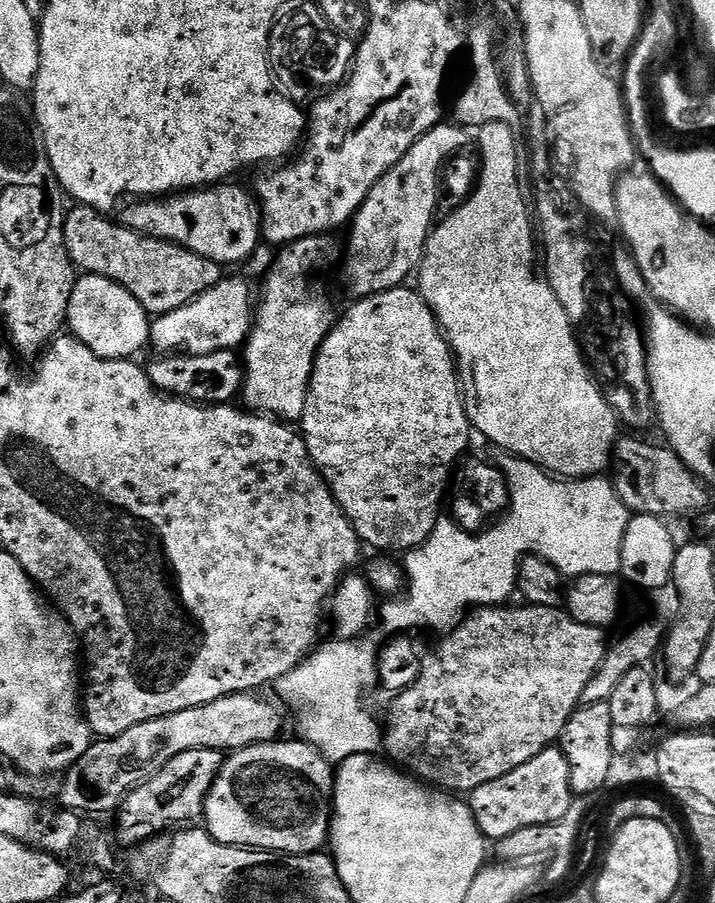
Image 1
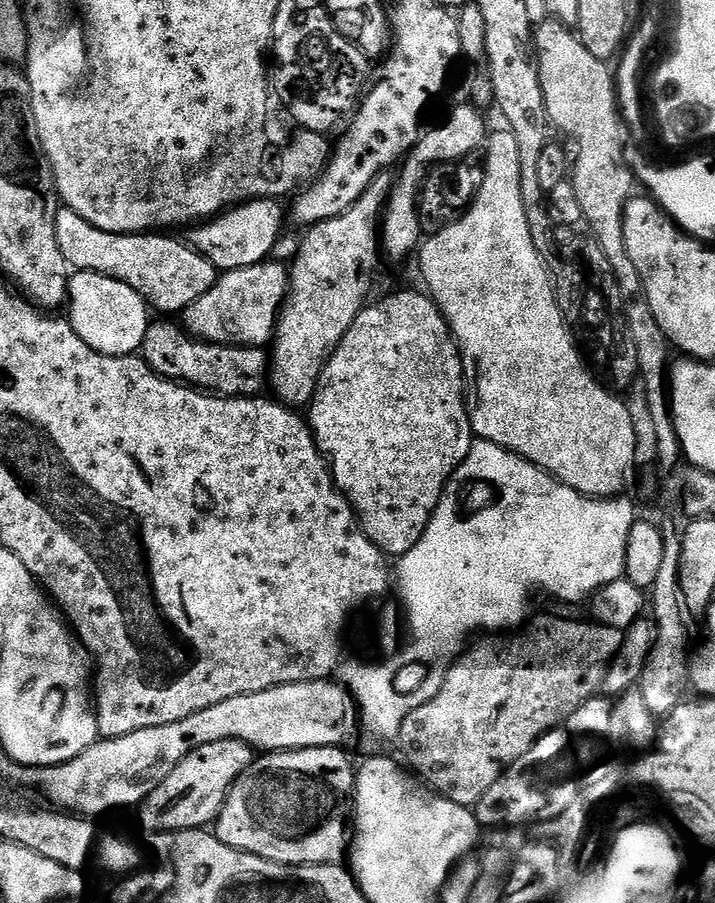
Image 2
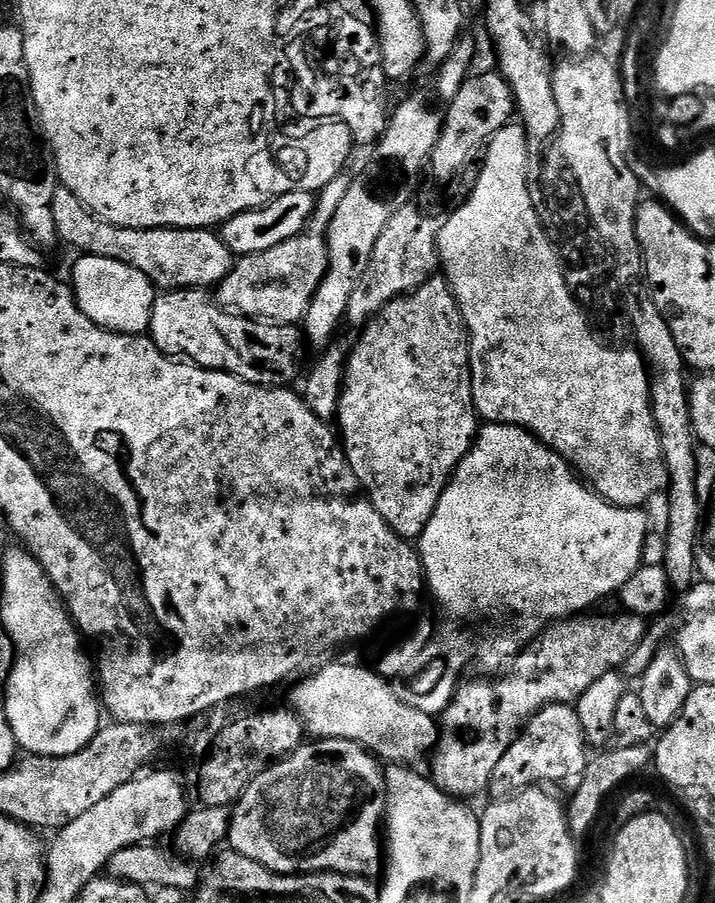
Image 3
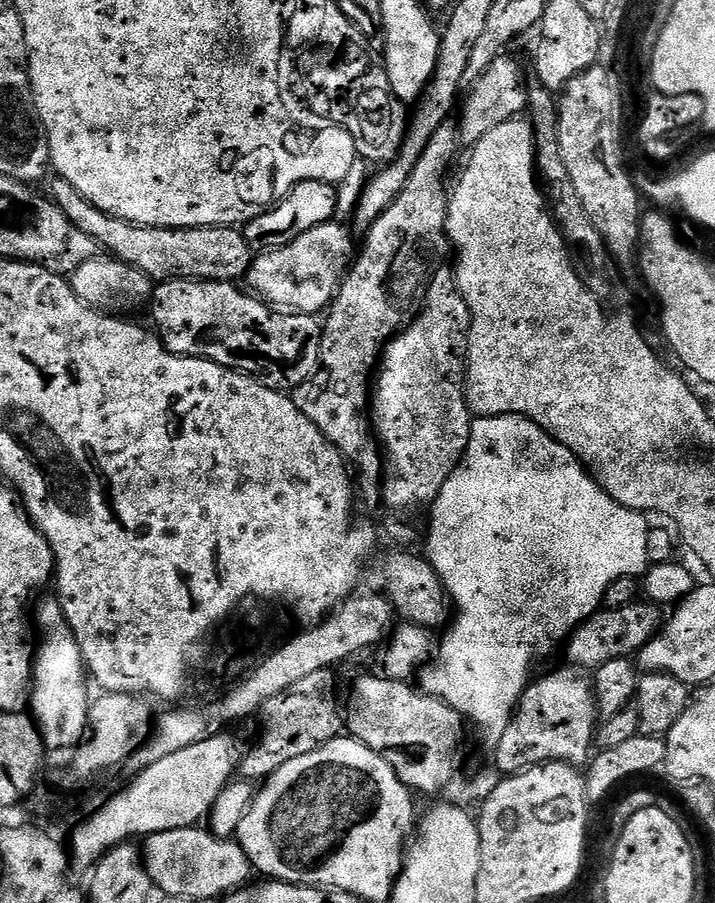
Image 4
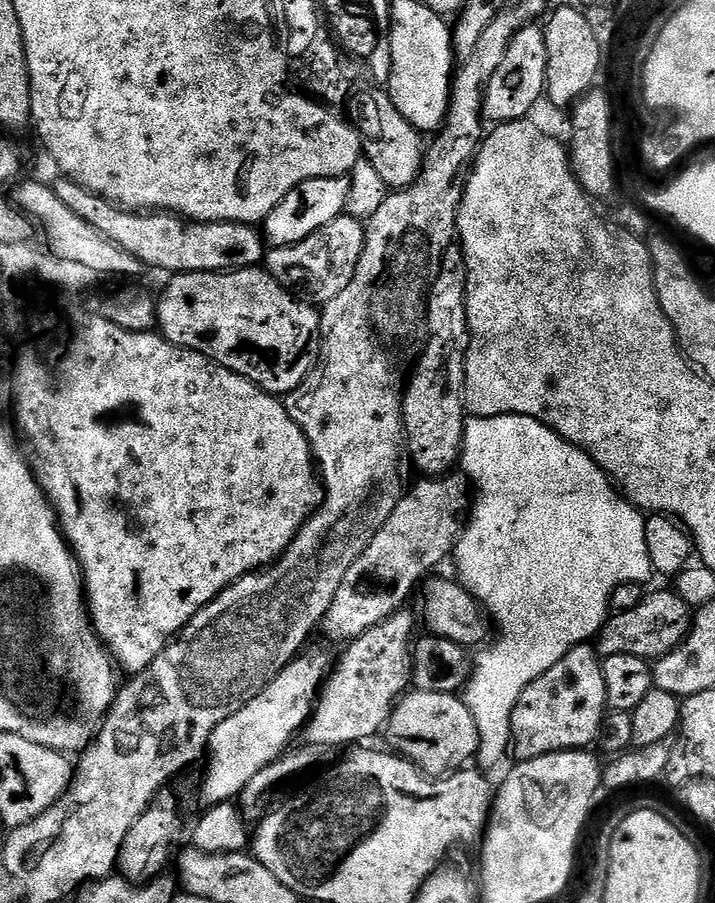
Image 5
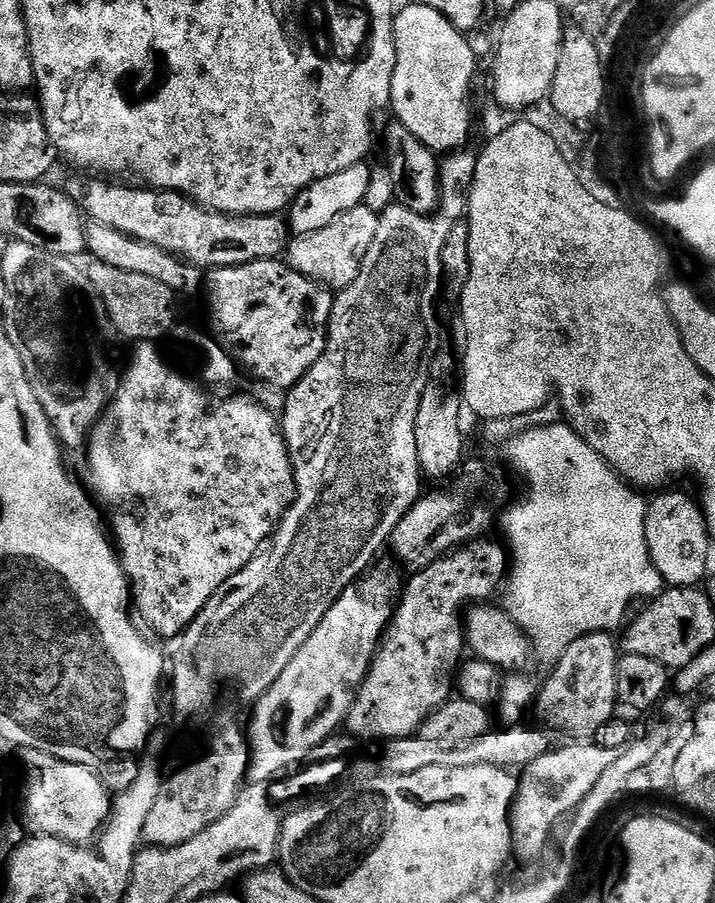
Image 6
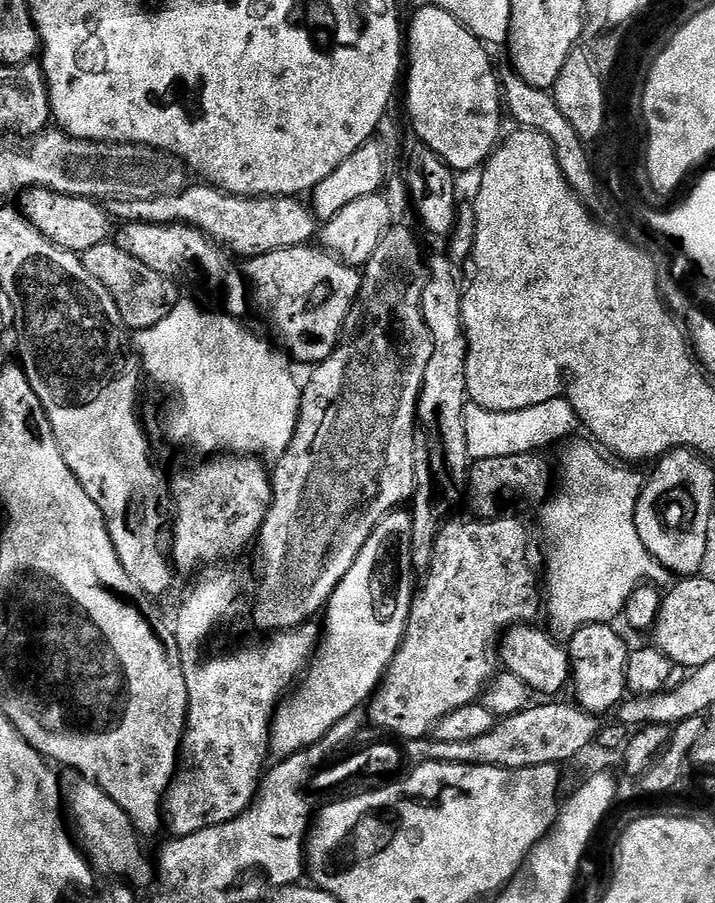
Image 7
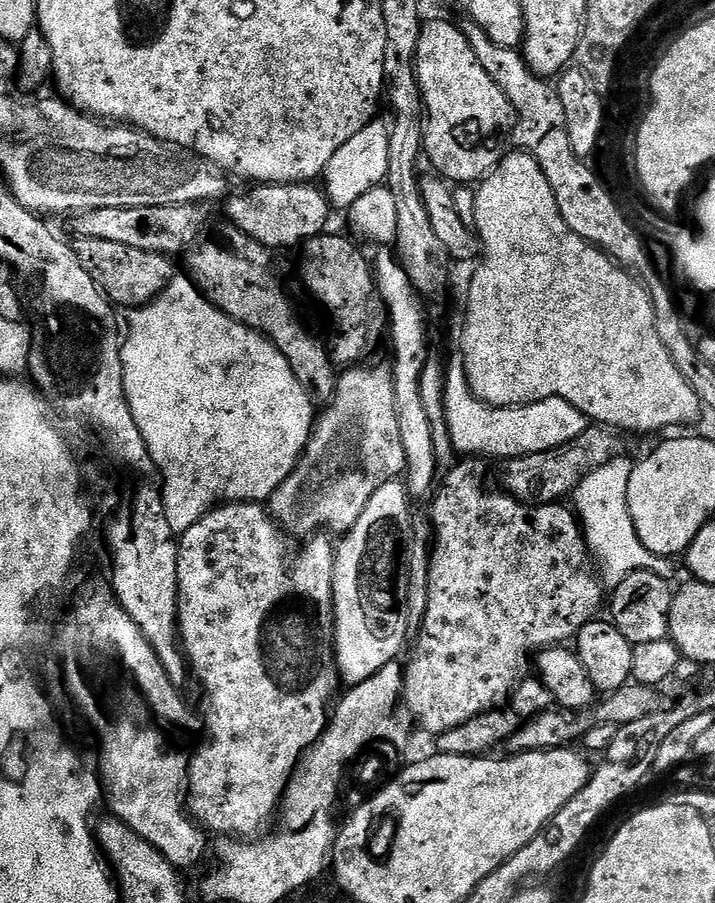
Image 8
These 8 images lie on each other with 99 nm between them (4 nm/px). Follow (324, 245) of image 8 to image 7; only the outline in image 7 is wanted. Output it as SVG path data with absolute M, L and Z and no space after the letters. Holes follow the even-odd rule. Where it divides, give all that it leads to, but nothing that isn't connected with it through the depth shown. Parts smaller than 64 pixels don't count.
M312 247L283 248L254 256L247 261L248 272L246 268L246 280L252 287L251 303L272 327L275 343L284 344L283 351L293 361L301 360L307 366L325 360L340 343L344 320L360 293L361 277L353 265L345 264L339 256Z

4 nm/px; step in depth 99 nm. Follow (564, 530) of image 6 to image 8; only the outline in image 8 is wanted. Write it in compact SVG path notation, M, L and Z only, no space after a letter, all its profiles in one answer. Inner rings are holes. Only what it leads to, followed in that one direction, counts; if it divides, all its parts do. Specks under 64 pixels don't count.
M613 456L610 462L606 462L606 466L598 466L598 470L591 472L575 490L574 511L584 529L584 540L588 543L588 550L592 553L605 585L618 585L636 571L649 571L658 578L675 581L676 568L672 565L675 563L669 557L646 550L634 530L634 522L628 509L628 487L633 461L627 460L626 456Z

